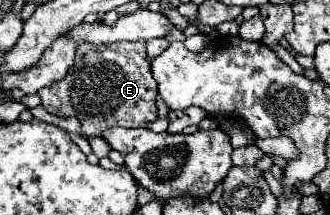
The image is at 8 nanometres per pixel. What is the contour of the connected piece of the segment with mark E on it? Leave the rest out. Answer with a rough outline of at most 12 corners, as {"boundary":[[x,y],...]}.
{"boundary":[[146,42],[80,44],[38,90],[82,132],[158,118]]}

